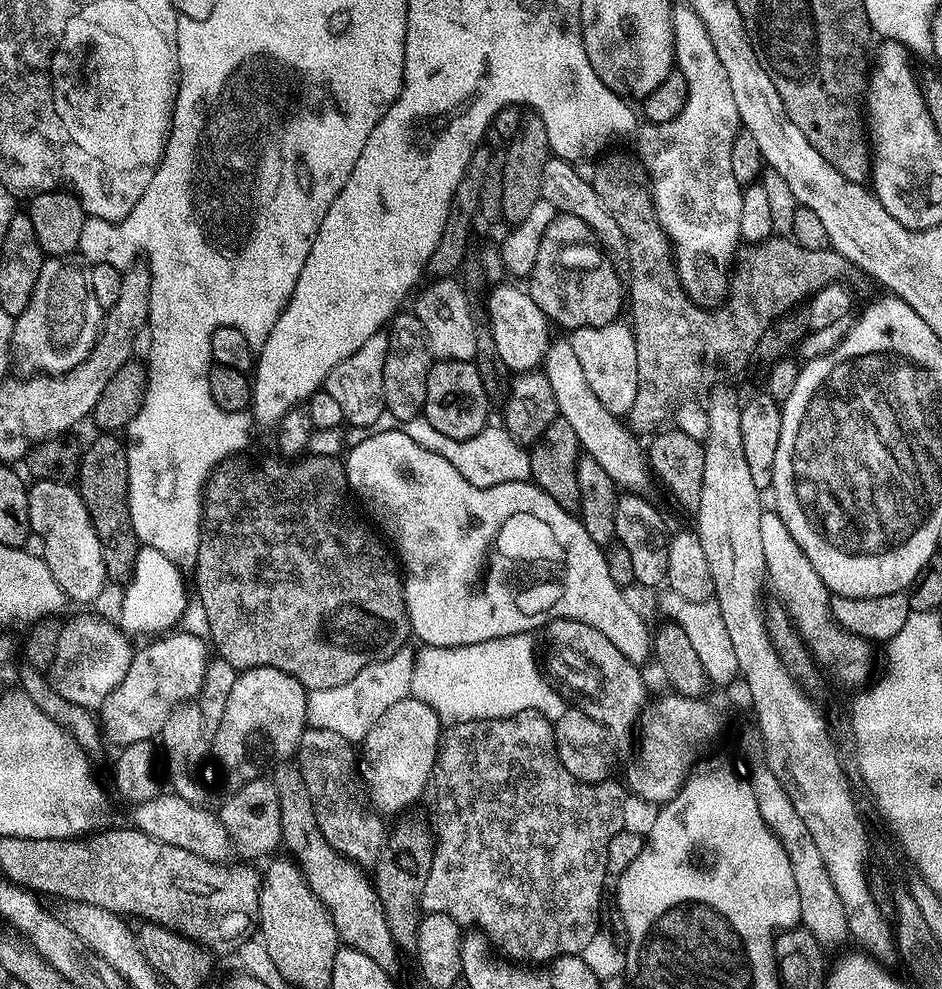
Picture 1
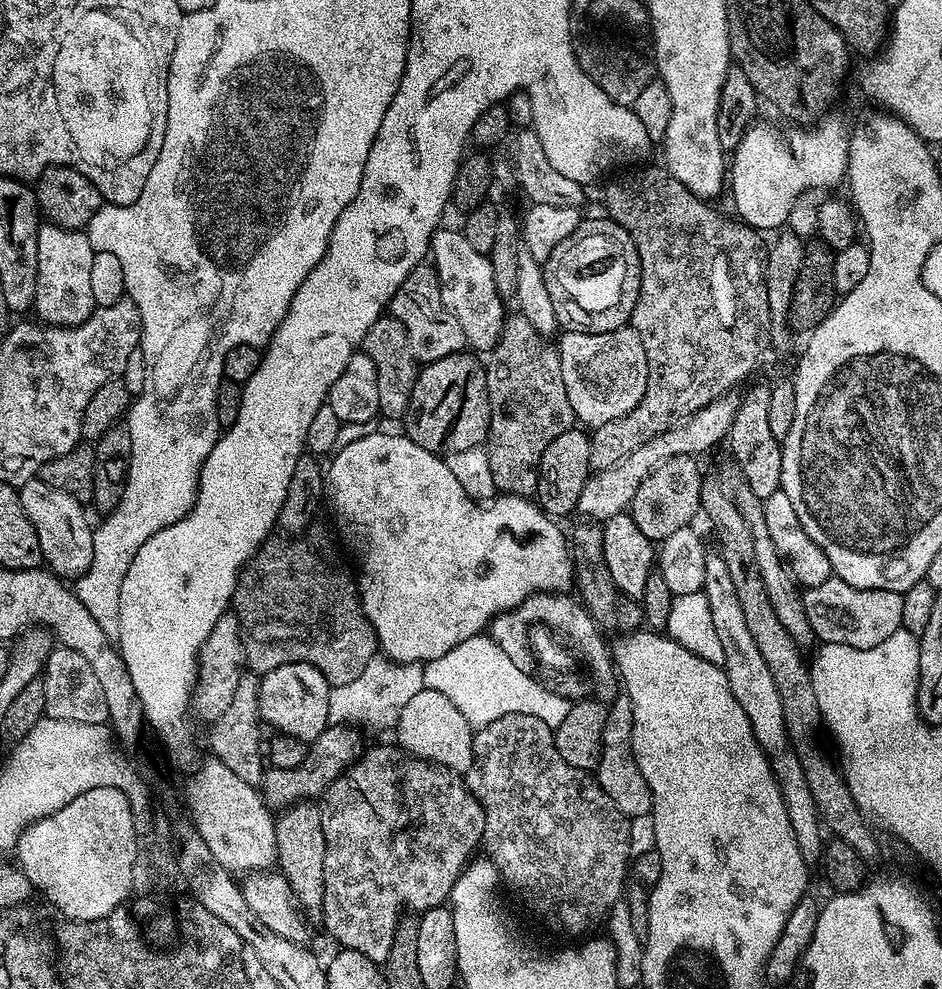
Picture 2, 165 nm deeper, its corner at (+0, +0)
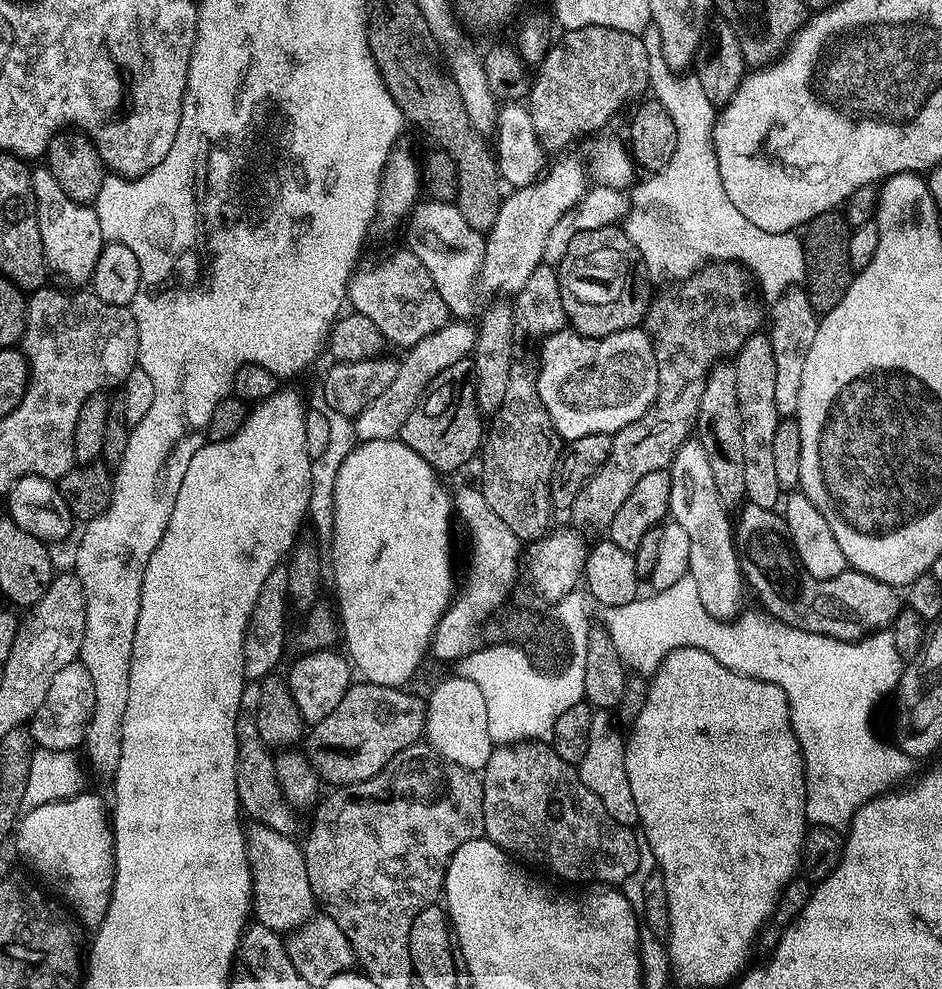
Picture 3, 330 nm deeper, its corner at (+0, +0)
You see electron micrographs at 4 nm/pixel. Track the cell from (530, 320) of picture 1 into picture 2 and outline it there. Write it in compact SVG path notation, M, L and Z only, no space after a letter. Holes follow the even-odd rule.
M444 226L432 236L430 260L440 278L442 298L448 301L448 307L458 318L458 326L462 326L467 347L477 348L472 349L477 353L491 353L500 341L504 329L506 300L501 296L498 286L494 286L494 270L487 255L474 250L474 246L466 242L463 231L456 229L455 232L454 229Z

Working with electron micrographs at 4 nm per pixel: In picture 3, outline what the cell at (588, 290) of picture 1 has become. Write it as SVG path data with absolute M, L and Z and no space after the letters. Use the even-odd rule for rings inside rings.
M609 226L598 230L586 230L575 236L566 246L566 254L558 265L562 306L568 315L568 324L584 336L609 336L627 328L635 328L648 315L650 295L648 296L649 273L644 267L640 252L630 242L623 227Z

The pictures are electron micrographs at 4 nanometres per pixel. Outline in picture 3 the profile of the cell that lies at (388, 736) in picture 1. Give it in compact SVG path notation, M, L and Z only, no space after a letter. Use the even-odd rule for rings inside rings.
M453 674L449 680L442 681L426 696L424 736L435 755L463 768L484 769L492 753L494 741L490 738L486 701L482 699L482 690L478 690L474 682L459 674Z

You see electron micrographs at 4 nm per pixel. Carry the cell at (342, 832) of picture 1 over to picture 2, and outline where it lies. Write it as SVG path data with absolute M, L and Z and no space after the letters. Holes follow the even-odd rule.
M395 747L393 748L372 748L369 752L367 749L333 784L328 786L318 804L322 834L326 838L324 906L322 909L324 928L340 943L341 949L349 948L358 954L366 954L366 958L370 958L378 965L383 965L384 960L390 954L390 946L394 942L394 930L398 926L400 917L405 915L406 910L412 914L419 914L428 908L441 907L451 897L454 882L459 878L466 861L473 855L471 854L472 847L475 844L477 847L484 836L484 811L480 803L472 797L472 793L461 781L460 784L456 781L459 779L449 769L439 764L430 764L427 760L418 760L407 754L401 754Z

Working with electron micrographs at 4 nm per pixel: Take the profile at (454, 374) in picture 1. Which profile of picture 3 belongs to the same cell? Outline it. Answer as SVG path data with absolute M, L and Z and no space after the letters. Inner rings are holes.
M465 358L454 362L454 366L446 366L446 370L442 370L442 374L430 382L424 397L417 402L414 410L410 410L410 418L406 418L398 438L410 446L410 450L417 452L431 468L435 468L437 473L445 474L470 463L472 455L481 451L486 428L483 423L480 425L480 419L482 413L476 405L476 372L472 369L471 359Z

